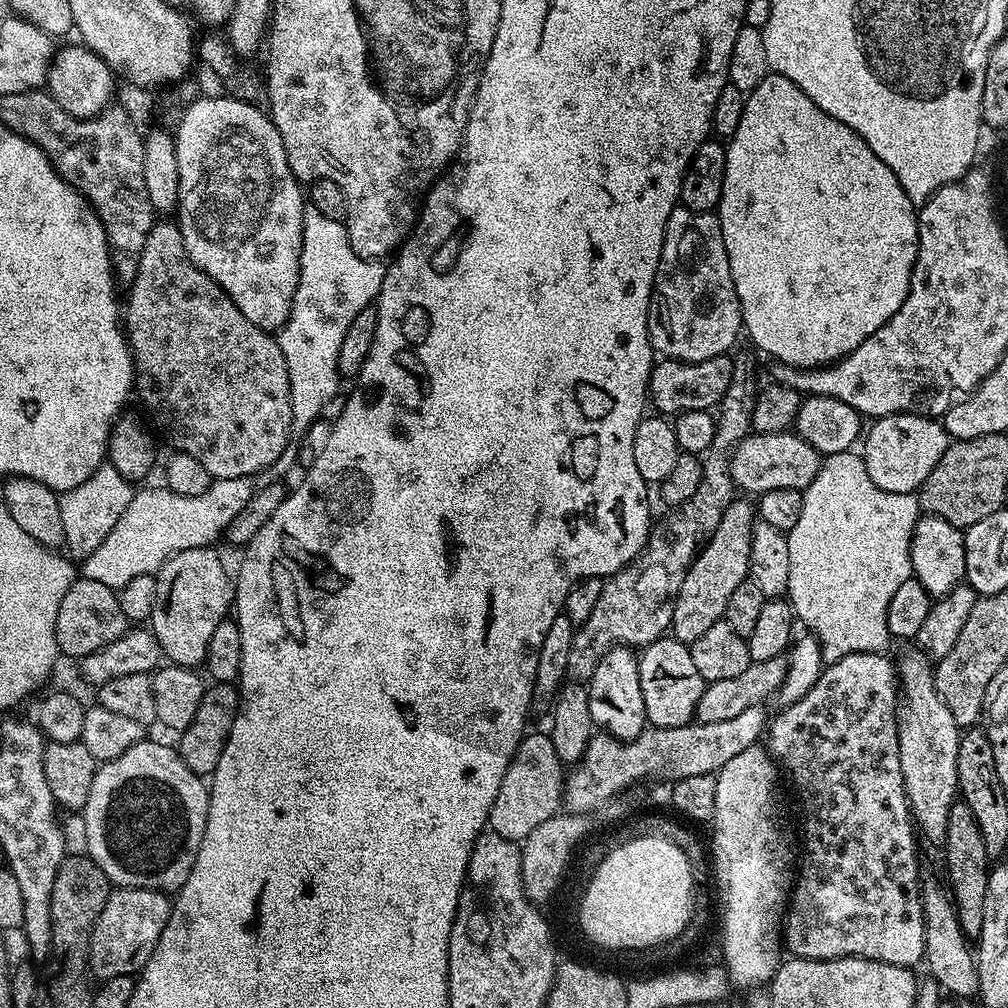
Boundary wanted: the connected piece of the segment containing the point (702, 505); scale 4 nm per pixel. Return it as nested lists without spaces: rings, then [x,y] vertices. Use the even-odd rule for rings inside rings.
[[[742,348],[730,358],[724,396],[716,407],[717,427],[701,461],[703,476],[697,490],[693,497],[671,509],[662,520],[657,519],[649,531],[644,549],[625,568],[603,581],[601,594],[590,616],[575,629],[572,637],[568,671],[573,677],[591,676],[598,662],[614,647],[643,650],[671,629],[674,602],[688,567],[714,530],[718,530],[722,514],[736,498],[729,462],[737,445],[751,435],[754,402],[760,389],[760,382],[756,380],[757,353],[753,349]]]

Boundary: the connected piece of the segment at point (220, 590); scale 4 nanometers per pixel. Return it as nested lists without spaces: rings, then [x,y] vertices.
[[[196,548],[182,550],[170,557],[160,571],[155,574],[156,593],[154,594],[154,610],[150,617],[150,631],[160,643],[160,651],[171,663],[180,664],[184,668],[199,669],[204,663],[210,637],[214,635],[214,626],[222,622],[233,611],[236,590],[230,568],[220,561],[216,548]]]

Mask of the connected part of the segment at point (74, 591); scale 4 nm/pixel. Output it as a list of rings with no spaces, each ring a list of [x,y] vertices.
[[[78,578],[66,590],[66,598],[62,598],[62,606],[58,606],[56,619],[56,646],[61,653],[75,658],[83,658],[110,646],[118,637],[124,635],[130,627],[126,614],[122,614],[120,597],[117,589]]]

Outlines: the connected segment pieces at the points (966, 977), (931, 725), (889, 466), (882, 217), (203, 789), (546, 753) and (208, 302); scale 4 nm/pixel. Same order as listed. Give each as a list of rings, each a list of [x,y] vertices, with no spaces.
[[[925,879],[920,890],[920,901],[924,911],[924,929],[926,942],[924,943],[923,963],[928,964],[927,975],[940,983],[945,993],[950,992],[951,997],[972,996],[980,991],[978,974],[976,973],[976,958],[973,949],[968,949],[969,937],[965,936],[962,926],[956,917],[956,908],[948,900],[949,893],[940,884]]]
[[[911,650],[898,660],[898,762],[904,779],[904,793],[908,796],[908,811],[919,835],[936,846],[943,845],[946,838],[946,818],[950,818],[950,806],[958,799],[958,746],[962,728],[956,724],[954,715],[940,699],[935,688],[934,664],[919,650]]]
[[[903,412],[879,417],[873,424],[876,425],[869,432],[867,429],[862,440],[862,457],[870,478],[882,490],[915,493],[930,474],[930,470],[938,466],[938,458],[942,458],[950,443],[943,423],[930,416],[915,416]]]
[[[770,74],[758,82],[753,92],[747,93],[742,110],[742,122],[738,122],[738,130],[727,141],[726,147],[726,178],[722,182],[722,198],[718,215],[720,217],[720,229],[722,230],[722,242],[726,242],[726,254],[730,258],[730,274],[734,278],[734,290],[738,294],[740,303],[740,318],[743,331],[753,340],[755,347],[761,353],[773,356],[773,361],[789,364],[795,368],[822,368],[844,359],[874,330],[878,330],[906,302],[906,294],[910,290],[910,278],[914,270],[914,262],[918,254],[918,215],[917,205],[902,190],[894,170],[866,146],[866,142],[850,126],[838,122],[838,118],[830,118],[826,110],[814,106],[794,82],[785,76]]]
[[[151,738],[142,739],[132,744],[130,750],[118,754],[118,758],[103,761],[96,769],[90,798],[86,798],[82,809],[87,855],[117,888],[145,888],[175,894],[186,878],[190,878],[194,858],[202,846],[209,795],[209,785],[198,773],[190,770],[186,762],[182,762],[179,751],[173,745],[171,748]]]
[[[529,731],[502,778],[502,786],[498,786],[498,798],[494,798],[487,827],[502,838],[523,842],[546,818],[561,811],[565,779],[566,768],[558,758],[558,750],[554,750],[551,735]]]
[[[160,218],[153,223],[150,234],[146,234],[146,242],[142,246],[140,251],[140,257],[136,263],[136,276],[130,281],[130,287],[132,288],[128,292],[128,304],[126,300],[126,307],[122,312],[122,320],[126,325],[126,335],[128,338],[128,346],[132,350],[132,359],[134,361],[134,388],[138,393],[140,392],[140,400],[148,407],[148,412],[152,415],[154,423],[160,427],[160,432],[173,444],[177,453],[184,453],[190,455],[192,458],[196,458],[198,462],[202,464],[209,472],[212,478],[220,479],[232,479],[232,478],[254,478],[259,472],[264,472],[271,464],[278,462],[278,454],[282,454],[282,450],[286,450],[286,446],[293,439],[292,434],[292,411],[290,410],[290,378],[288,377],[288,371],[286,370],[286,358],[282,358],[282,346],[279,339],[273,333],[265,332],[263,328],[254,326],[254,322],[250,322],[250,318],[246,318],[246,314],[242,314],[242,310],[238,310],[238,306],[234,306],[234,302],[228,295],[222,290],[222,286],[218,286],[218,282],[214,282],[214,278],[210,278],[203,272],[198,266],[194,266],[194,262],[190,262],[190,254],[186,254],[186,246],[182,242],[182,234],[180,233],[179,223],[173,222],[172,224],[168,218]]]

